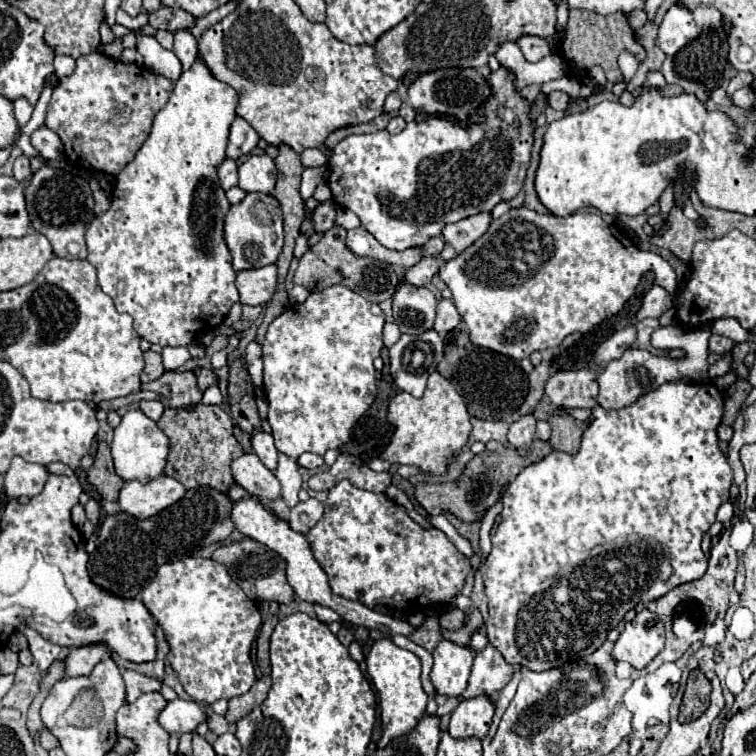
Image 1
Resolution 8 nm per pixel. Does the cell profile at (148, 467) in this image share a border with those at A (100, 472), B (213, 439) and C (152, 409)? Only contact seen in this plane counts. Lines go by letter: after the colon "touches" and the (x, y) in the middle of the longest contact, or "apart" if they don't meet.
A: touches (113, 464)
B: touches (168, 444)
C: touches (146, 415)

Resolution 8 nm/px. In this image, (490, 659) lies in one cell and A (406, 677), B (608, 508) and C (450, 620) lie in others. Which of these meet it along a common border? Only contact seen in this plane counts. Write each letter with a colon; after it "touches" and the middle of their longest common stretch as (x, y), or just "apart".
A: apart
B: touches (501, 653)
C: apart

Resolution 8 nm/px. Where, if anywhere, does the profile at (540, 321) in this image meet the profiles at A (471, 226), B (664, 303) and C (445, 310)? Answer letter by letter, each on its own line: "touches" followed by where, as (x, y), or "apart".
A: touches (476, 240)
B: touches (665, 289)
C: touches (457, 311)

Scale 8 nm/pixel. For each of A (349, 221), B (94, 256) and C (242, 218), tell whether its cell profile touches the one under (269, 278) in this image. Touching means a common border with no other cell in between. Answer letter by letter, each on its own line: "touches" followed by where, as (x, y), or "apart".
A: apart
B: touches (236, 286)
C: touches (256, 268)

